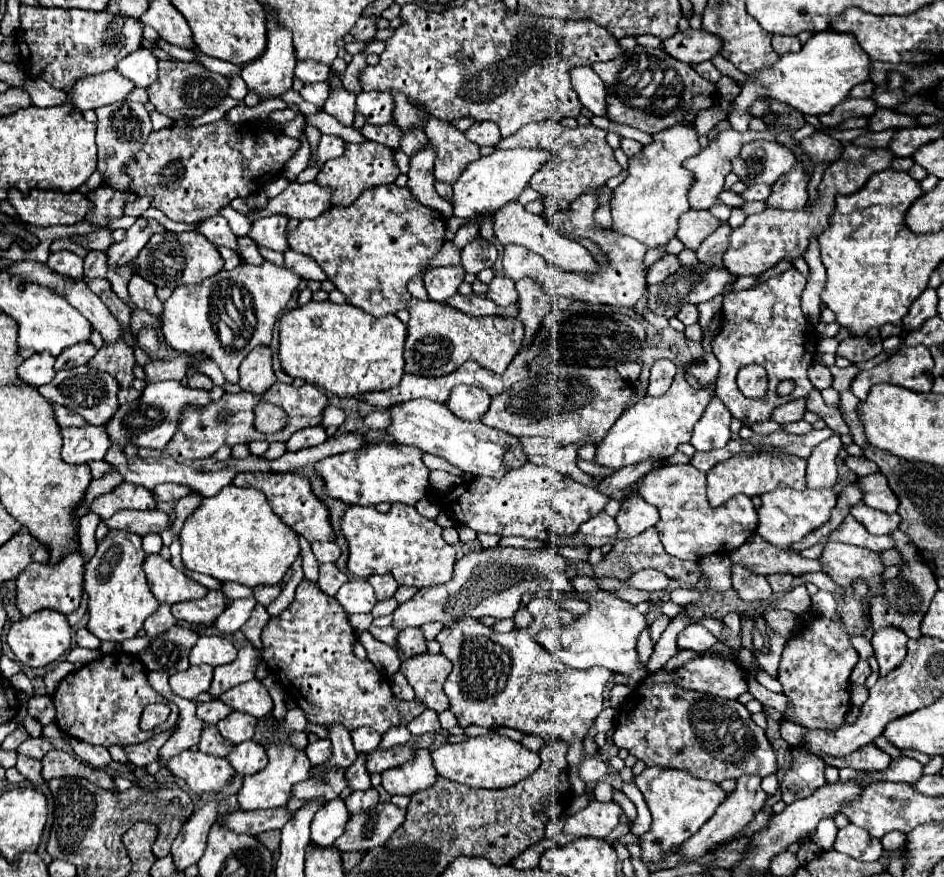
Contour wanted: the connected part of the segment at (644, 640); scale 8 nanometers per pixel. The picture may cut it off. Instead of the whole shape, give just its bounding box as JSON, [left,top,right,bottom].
[638,628,654,664]

